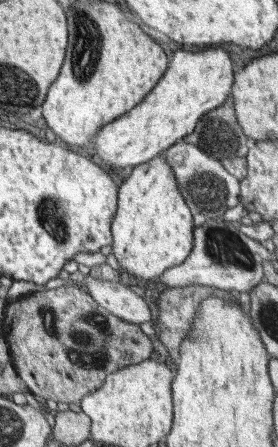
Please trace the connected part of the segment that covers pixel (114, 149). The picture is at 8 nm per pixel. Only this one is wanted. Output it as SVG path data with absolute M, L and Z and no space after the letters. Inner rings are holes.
M215 48L205 52L175 52L173 62L167 72L155 85L155 88L139 105L119 117L116 121L106 124L93 137L94 149L90 153L97 154L96 160L109 166L109 169L125 168L125 166L137 166L149 162L152 158L160 156L164 151L175 145L177 140L183 140L187 134L195 130L197 122L203 118L203 112L212 112L221 106L232 94L232 86L235 84L233 63L237 60L231 58L227 50Z

